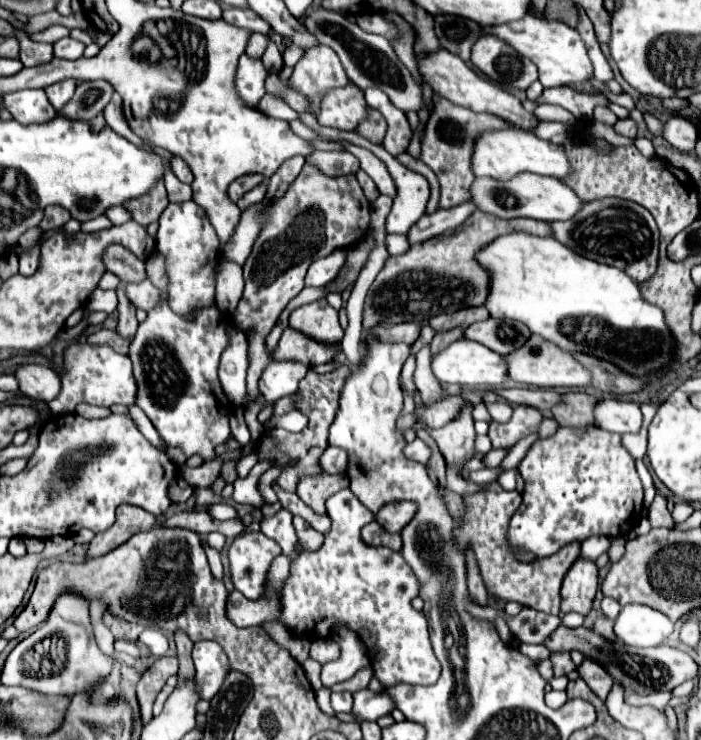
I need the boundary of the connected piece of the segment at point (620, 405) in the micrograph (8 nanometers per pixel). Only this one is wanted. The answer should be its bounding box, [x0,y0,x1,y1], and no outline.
[595,398,643,434]

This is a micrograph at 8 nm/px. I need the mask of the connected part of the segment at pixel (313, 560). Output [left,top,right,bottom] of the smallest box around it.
[277,488,441,690]

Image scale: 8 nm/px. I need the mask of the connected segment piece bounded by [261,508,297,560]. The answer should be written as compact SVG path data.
M281 508L273 516L261 518L261 532L265 536L273 538L283 548L283 554L289 554L289 558L293 560L297 556L297 552L295 552L297 536L295 536L295 528L293 528L291 520L293 520L293 514L289 510Z

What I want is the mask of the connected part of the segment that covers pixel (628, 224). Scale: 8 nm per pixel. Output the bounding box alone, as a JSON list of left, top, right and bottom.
[549,198,659,282]

